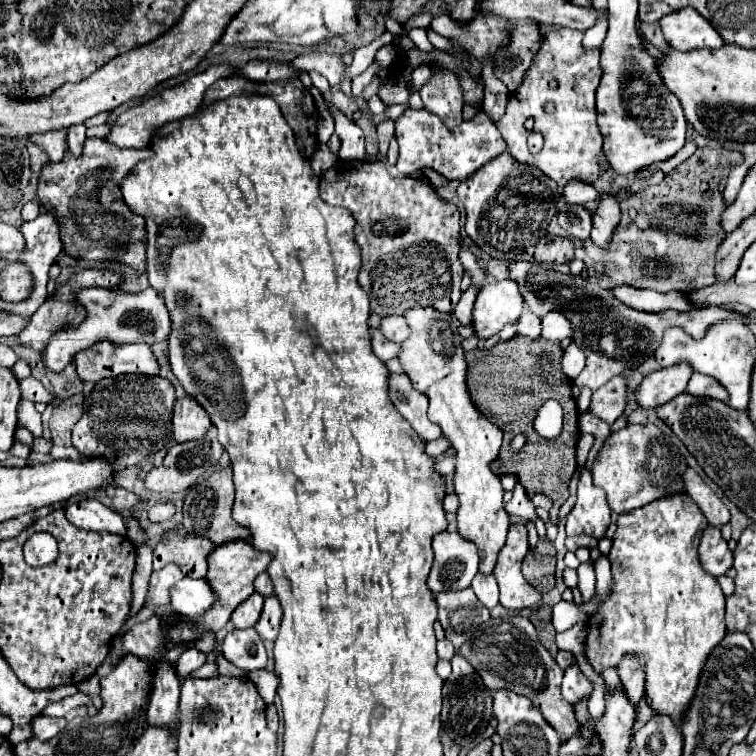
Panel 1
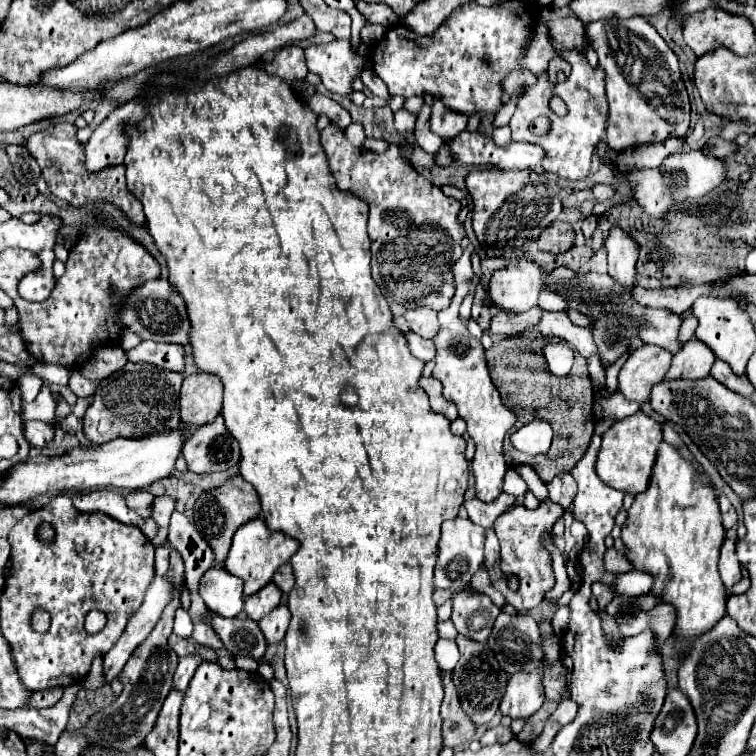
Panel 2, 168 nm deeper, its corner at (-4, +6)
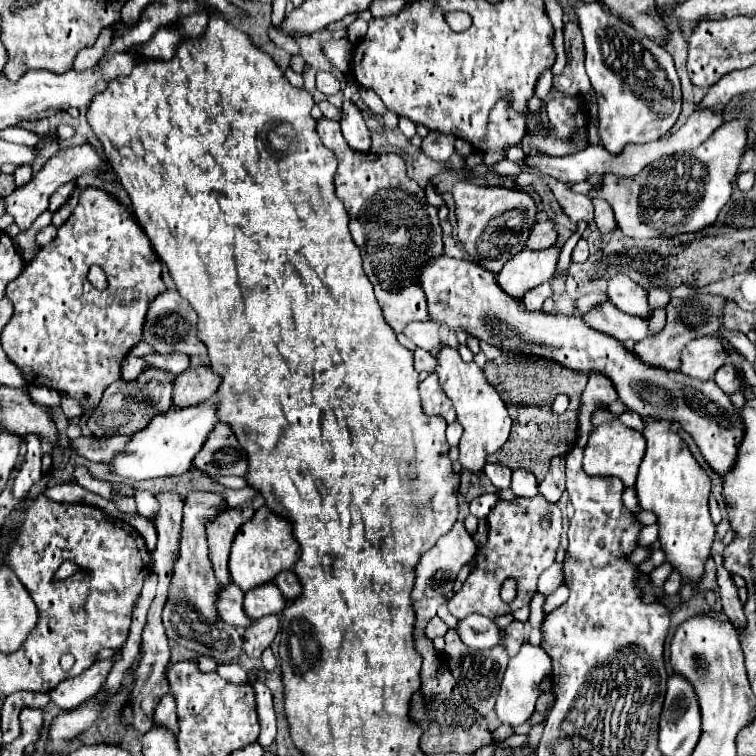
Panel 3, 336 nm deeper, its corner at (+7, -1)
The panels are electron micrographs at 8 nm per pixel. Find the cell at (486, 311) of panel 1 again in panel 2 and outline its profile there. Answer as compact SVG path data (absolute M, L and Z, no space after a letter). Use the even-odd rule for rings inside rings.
M518 259L492 273L488 285L490 301L502 311L522 313L538 303L544 283L544 271L536 261Z

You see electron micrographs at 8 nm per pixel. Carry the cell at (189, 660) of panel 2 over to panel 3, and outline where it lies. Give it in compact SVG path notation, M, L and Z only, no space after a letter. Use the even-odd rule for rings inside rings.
M167 692L155 710L155 724L163 724L171 728L173 734L177 734L177 714L175 714L175 696L173 692Z

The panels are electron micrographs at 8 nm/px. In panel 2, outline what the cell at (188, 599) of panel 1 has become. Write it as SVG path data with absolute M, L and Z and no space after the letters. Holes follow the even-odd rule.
M222 565L212 567L200 581L200 595L210 611L222 617L236 617L244 609L244 581L228 573Z

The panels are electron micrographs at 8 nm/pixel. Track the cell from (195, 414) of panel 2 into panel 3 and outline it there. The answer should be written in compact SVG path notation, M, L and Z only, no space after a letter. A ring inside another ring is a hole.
M207 366L187 368L183 374L175 378L173 384L173 406L175 408L189 408L209 400L213 392L217 392L221 378L211 372Z

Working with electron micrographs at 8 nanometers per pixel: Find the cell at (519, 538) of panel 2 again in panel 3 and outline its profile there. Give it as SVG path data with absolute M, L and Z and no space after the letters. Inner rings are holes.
M543 496L535 498L517 498L517 502L497 502L497 506L487 516L489 538L487 546L477 552L477 564L465 580L463 588L449 600L449 612L455 618L465 618L473 612L487 618L497 618L501 614L511 614L517 608L529 604L531 596L537 590L537 580L545 568L555 562L555 550L561 536L561 510L555 504L549 504ZM543 520L549 520L549 526L543 526ZM505 578L515 578L517 596L511 604L505 604L499 598L501 582Z

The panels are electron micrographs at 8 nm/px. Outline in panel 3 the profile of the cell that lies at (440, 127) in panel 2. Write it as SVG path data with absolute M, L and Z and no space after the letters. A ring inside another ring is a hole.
M431 132L423 138L421 144L423 152L431 156L437 162L447 162L449 156L455 152L455 136L453 134L441 134L441 132Z

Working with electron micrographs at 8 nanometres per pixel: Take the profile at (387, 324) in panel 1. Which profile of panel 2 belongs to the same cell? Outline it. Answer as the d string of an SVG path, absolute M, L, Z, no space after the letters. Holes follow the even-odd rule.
M430 307L410 309L410 311L406 313L406 319L408 319L408 323L410 323L410 329L412 329L414 333L418 333L420 337L424 337L424 339L432 339L432 337L438 333L438 329L440 329L440 325L438 325L438 315L436 315L436 311L430 309Z

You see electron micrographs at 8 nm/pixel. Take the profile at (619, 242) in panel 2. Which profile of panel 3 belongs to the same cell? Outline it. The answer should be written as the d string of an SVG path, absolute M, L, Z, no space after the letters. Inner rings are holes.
M613 274L607 280L607 296L619 310L633 316L649 318L647 290L639 288L639 284L635 284L629 276Z

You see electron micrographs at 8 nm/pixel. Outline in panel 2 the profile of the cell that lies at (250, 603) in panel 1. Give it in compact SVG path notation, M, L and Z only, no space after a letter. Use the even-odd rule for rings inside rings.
M268 583L264 589L260 589L260 593L254 593L252 597L246 599L244 605L244 613L252 619L252 621L260 621L264 615L268 615L276 605L282 603L282 593L274 583Z

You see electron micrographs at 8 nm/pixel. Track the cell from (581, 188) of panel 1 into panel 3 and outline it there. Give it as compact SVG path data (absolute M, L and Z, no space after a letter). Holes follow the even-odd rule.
M593 200L593 206L595 206L595 222L601 230L601 234L605 232L611 232L617 224L615 224L615 218L613 218L613 210L609 208L609 204L605 200Z

